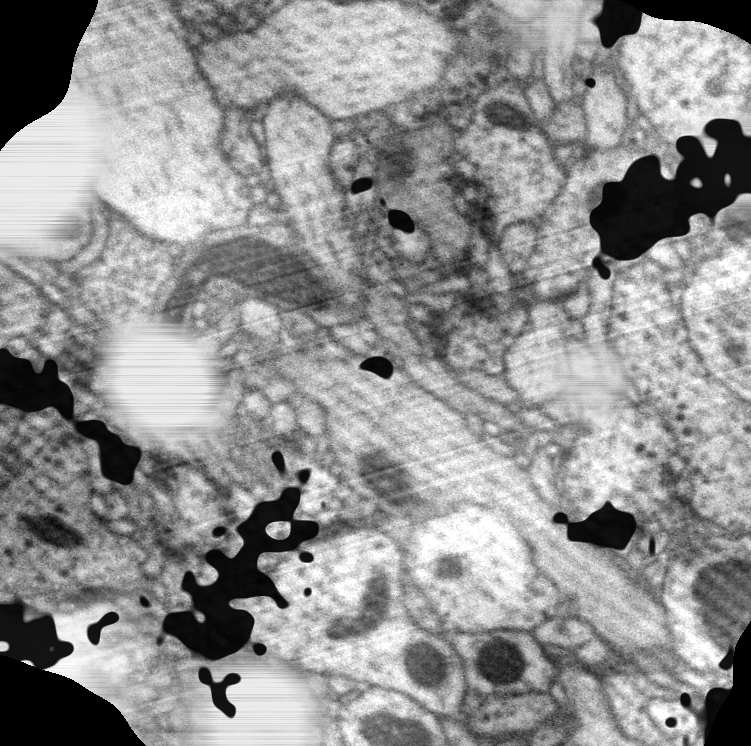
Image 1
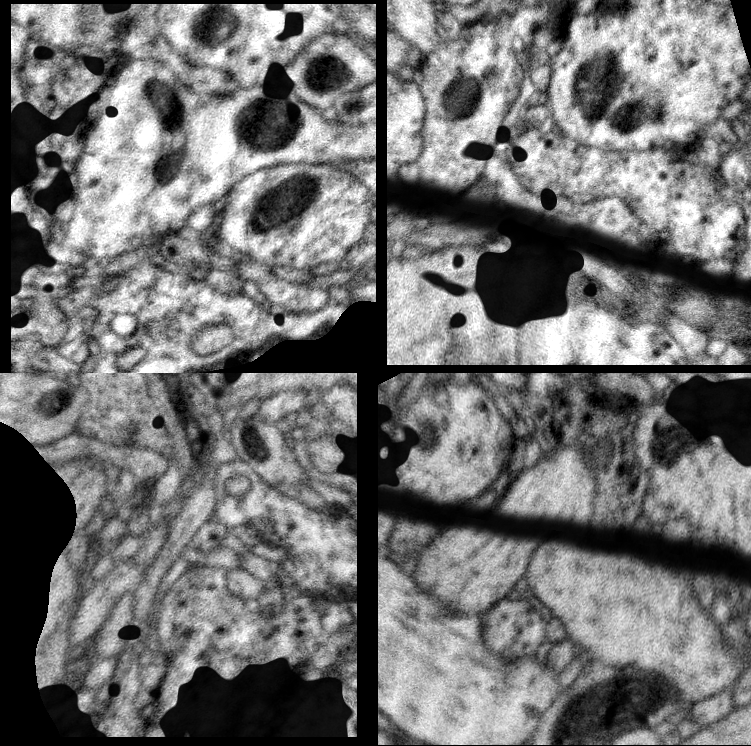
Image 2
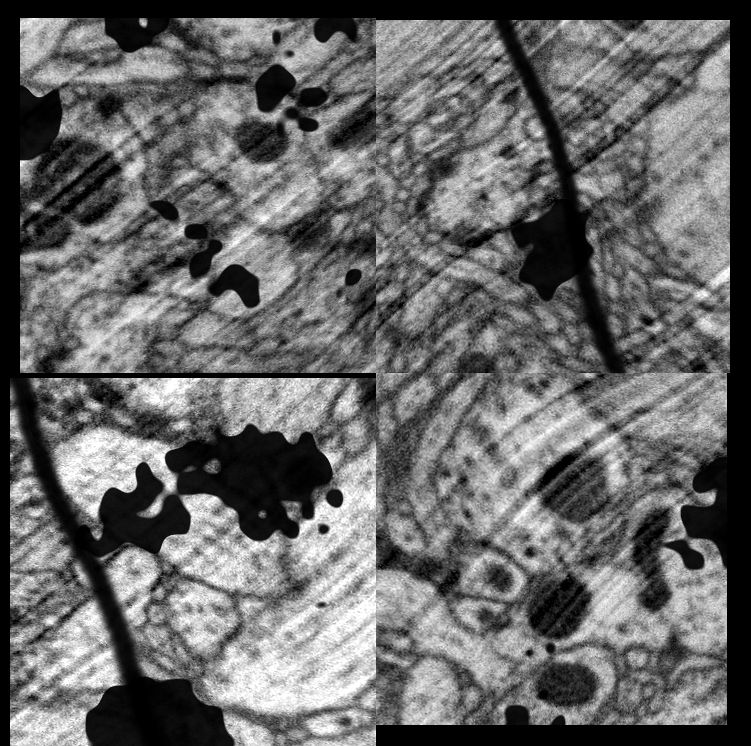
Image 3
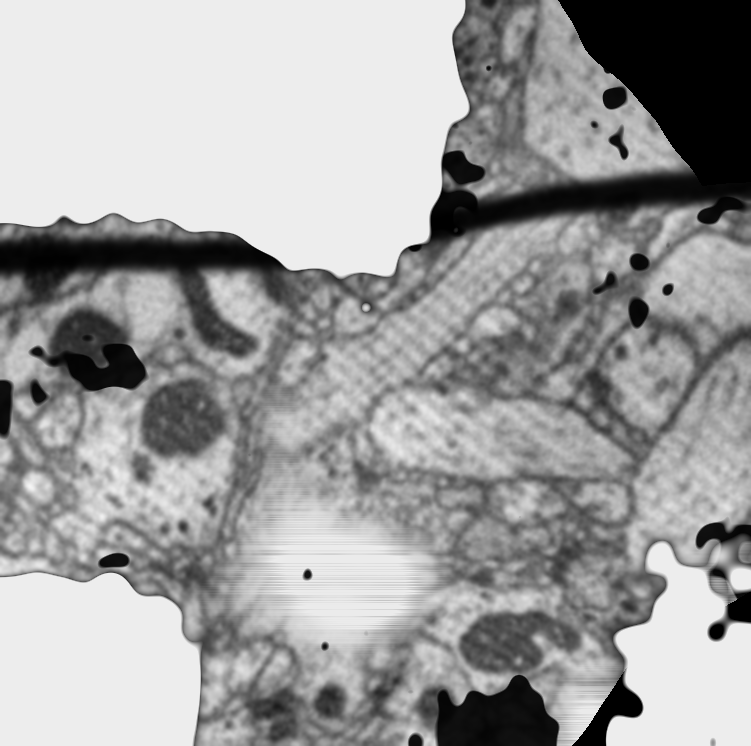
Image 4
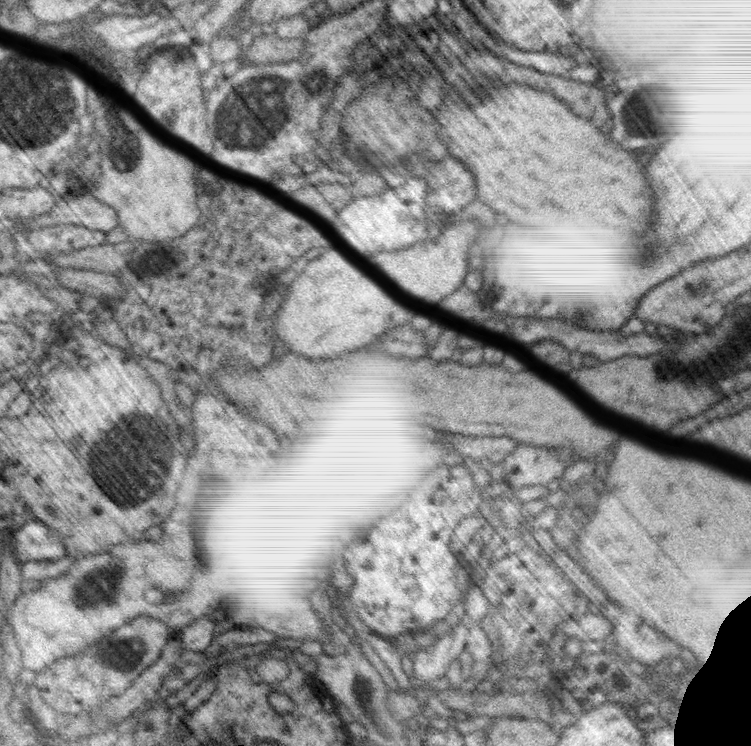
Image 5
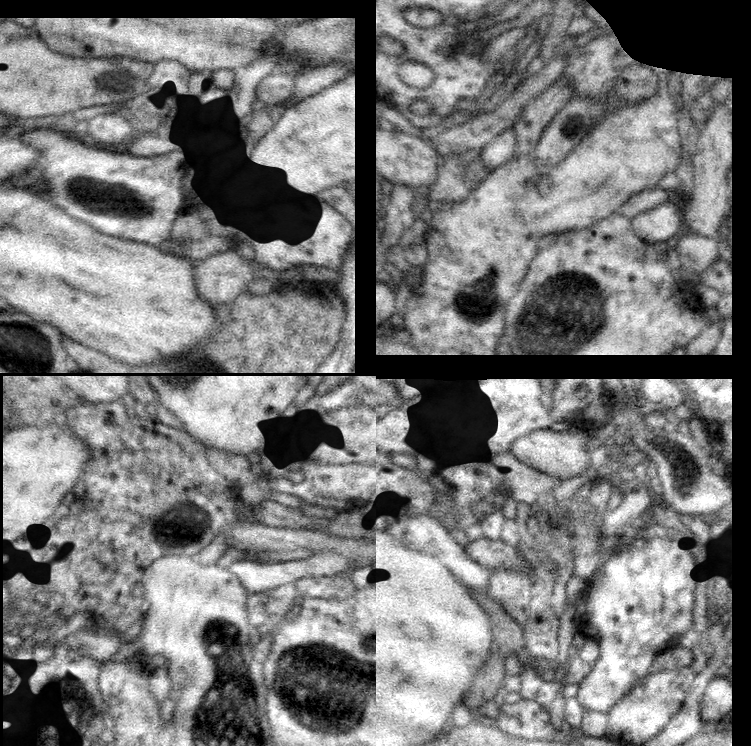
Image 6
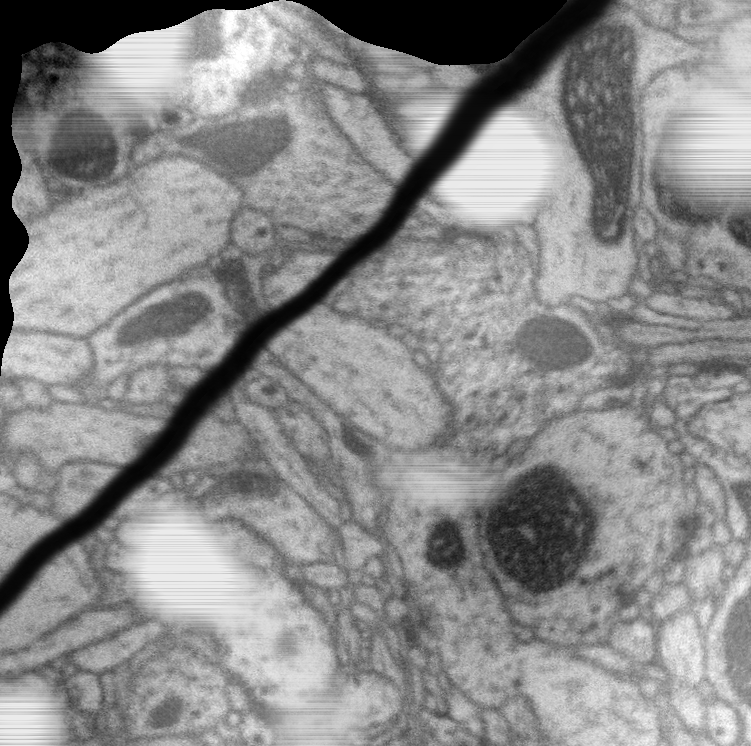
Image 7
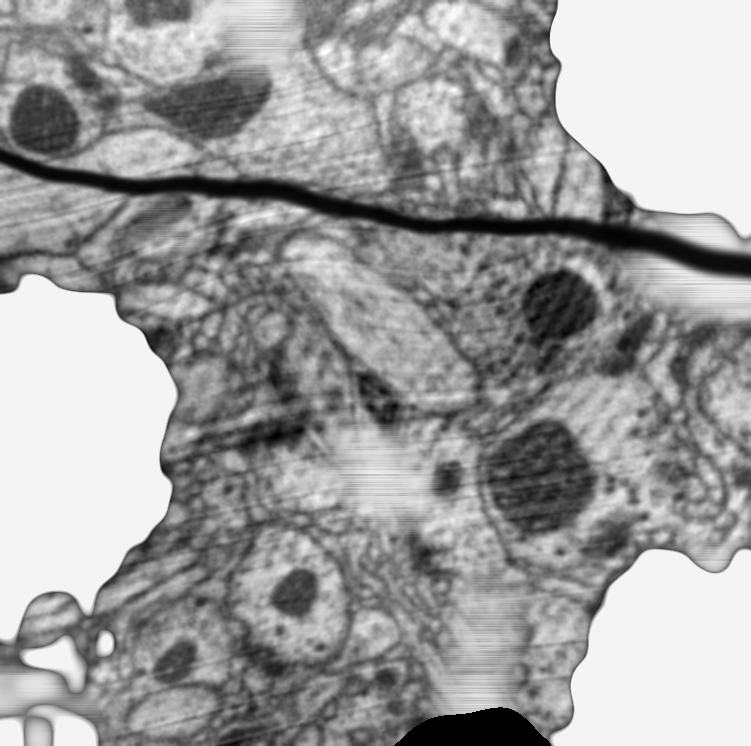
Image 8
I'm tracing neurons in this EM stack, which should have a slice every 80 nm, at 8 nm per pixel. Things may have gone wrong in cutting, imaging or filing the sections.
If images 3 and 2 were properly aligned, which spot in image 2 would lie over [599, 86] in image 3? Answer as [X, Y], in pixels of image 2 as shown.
[118, 453]

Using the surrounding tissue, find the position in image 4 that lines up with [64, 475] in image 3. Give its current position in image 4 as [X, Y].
[634, 576]

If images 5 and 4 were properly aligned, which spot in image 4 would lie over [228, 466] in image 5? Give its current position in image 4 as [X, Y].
[272, 360]

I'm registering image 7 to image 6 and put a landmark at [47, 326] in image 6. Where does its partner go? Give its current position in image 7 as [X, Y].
[113, 180]

